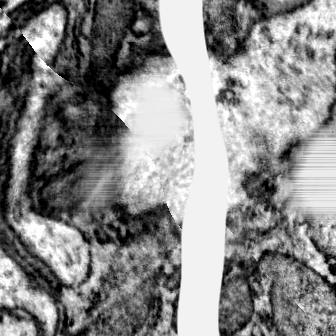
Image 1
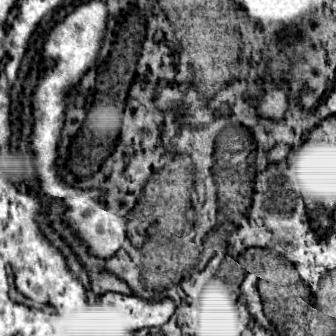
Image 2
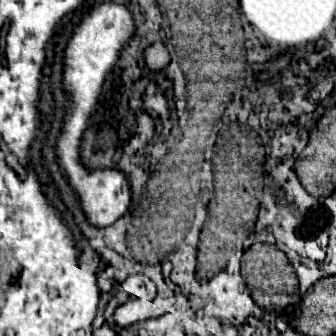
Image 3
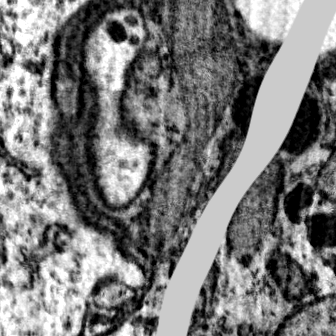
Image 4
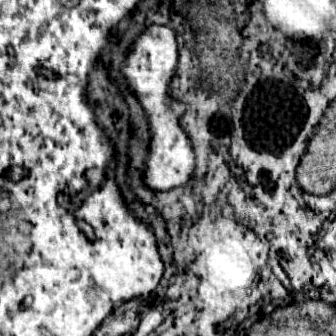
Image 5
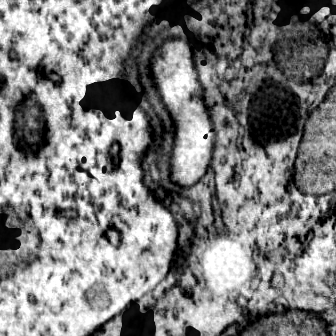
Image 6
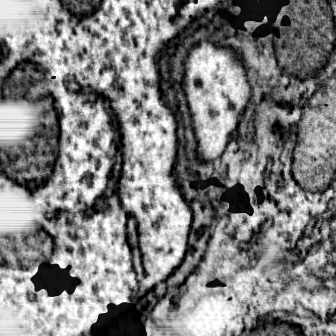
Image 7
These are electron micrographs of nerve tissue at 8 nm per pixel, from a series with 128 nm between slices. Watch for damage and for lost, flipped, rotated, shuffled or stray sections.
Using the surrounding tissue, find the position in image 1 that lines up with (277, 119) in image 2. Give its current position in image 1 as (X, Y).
(301, 113)

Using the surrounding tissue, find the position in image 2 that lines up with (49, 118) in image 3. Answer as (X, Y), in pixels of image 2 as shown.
(47, 117)

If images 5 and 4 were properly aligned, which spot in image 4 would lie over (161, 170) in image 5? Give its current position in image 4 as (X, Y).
(150, 166)

